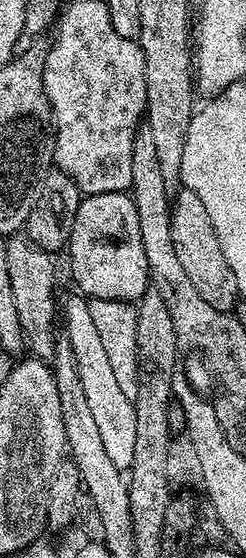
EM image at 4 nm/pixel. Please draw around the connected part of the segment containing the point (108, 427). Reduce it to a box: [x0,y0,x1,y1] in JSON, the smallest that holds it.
[63,293,135,471]

